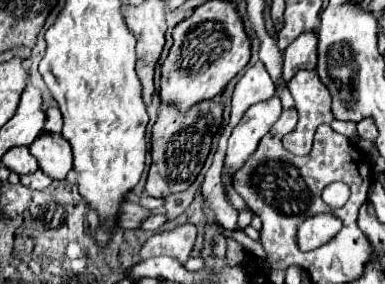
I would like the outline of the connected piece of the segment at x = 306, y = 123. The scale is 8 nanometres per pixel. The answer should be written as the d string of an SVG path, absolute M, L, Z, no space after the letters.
M299 70L299 74L295 74L295 78L289 82L289 92L295 100L299 122L297 128L283 138L283 146L297 156L305 156L311 152L317 126L333 120L331 94L315 70Z

